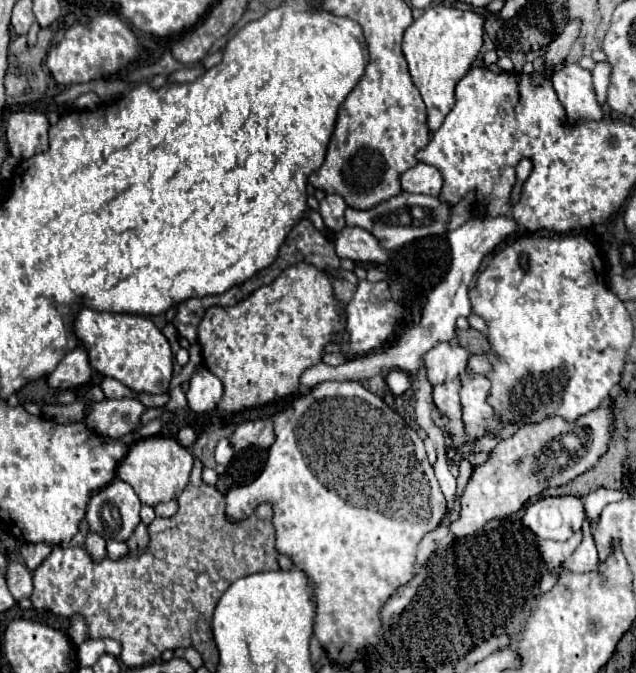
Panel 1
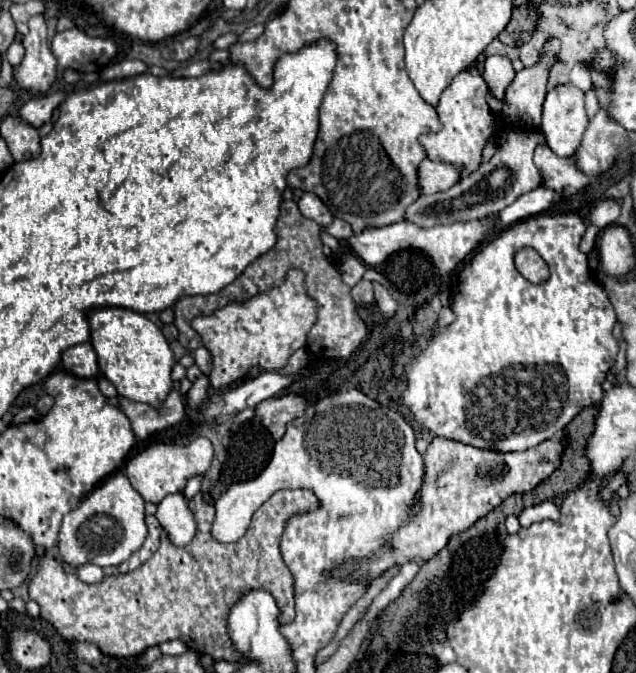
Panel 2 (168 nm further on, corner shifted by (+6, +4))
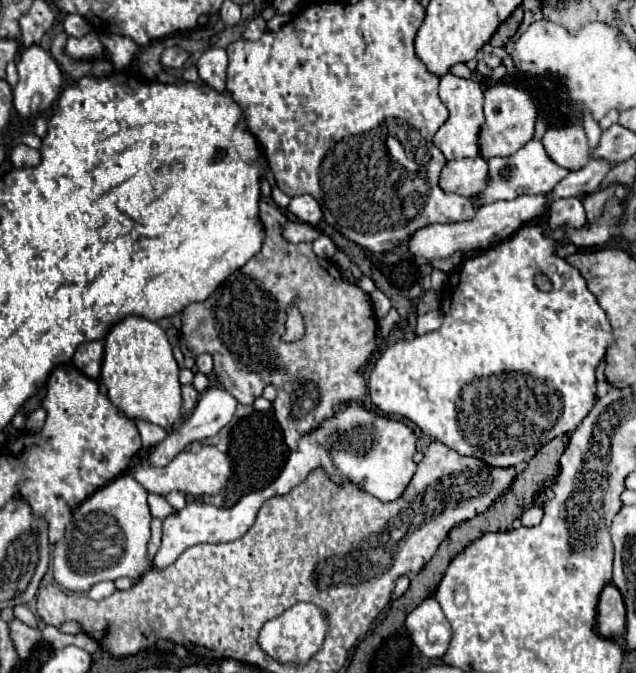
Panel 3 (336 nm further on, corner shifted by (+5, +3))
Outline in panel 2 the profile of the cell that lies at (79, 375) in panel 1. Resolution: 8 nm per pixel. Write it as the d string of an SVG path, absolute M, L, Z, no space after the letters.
M83 342L65 350L61 356L61 366L73 376L93 378L97 374L97 356L91 342Z

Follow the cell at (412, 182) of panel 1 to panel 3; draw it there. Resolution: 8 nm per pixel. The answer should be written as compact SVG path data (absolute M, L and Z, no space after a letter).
M482 157L448 161L442 169L442 189L458 191L460 195L472 197L488 185L488 163Z

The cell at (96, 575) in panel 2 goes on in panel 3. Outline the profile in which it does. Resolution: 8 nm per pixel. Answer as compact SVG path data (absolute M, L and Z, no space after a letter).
M98 583L88 591L88 597L94 601L102 601L114 593L114 583Z

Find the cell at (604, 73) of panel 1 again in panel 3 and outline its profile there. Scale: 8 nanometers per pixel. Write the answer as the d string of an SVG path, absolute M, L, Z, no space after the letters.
M584 115L582 127L584 127L584 131L586 131L588 145L590 145L592 149L596 149L596 147L598 147L598 141L600 141L600 133L602 133L602 131L600 131L600 127L598 127L598 123L594 123L592 115Z

